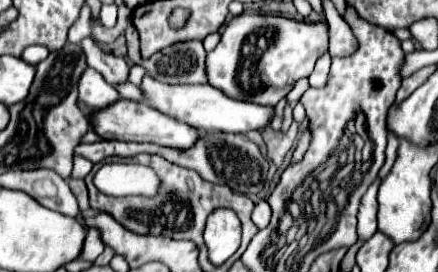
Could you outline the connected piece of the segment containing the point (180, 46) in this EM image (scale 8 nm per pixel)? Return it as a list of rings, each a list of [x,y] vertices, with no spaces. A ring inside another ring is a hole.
[[[124,33],[128,43],[128,57],[132,63],[142,65],[146,73],[162,83],[208,83],[206,77],[206,51],[202,41],[174,43],[148,59],[142,59],[140,45],[132,45],[132,33]]]

